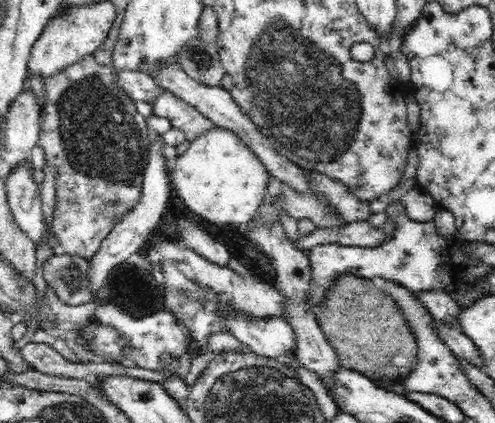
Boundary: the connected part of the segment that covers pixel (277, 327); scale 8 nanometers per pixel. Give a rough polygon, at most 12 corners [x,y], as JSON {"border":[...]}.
{"border":[[234,318],[231,333],[258,357],[296,355],[298,334],[282,318]]}

